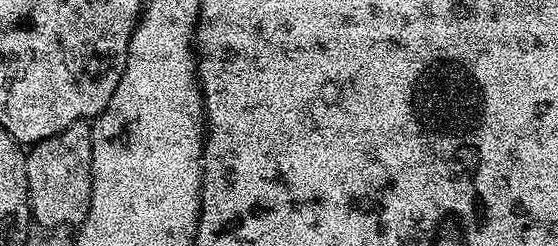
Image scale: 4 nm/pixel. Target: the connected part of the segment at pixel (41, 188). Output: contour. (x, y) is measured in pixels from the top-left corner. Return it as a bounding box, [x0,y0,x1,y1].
[25,120,93,230]

